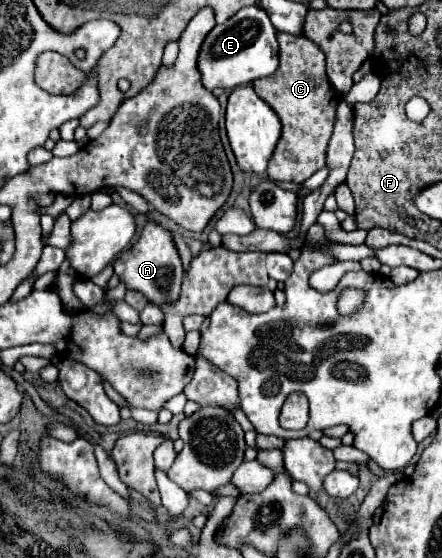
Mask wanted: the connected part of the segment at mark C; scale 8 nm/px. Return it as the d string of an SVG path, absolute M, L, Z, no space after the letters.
M284 32L278 34L278 42L280 42L280 68L272 76L260 78L254 82L256 94L274 108L274 112L280 116L280 122L282 122L282 138L268 164L268 176L276 182L302 184L316 170L326 166L326 150L334 132L336 108L342 98L340 94L336 94L336 90L332 90L332 84L328 82L328 76L326 76L326 56L322 50L318 50L314 42L310 42L306 36L294 36L294 34L284 34Z

